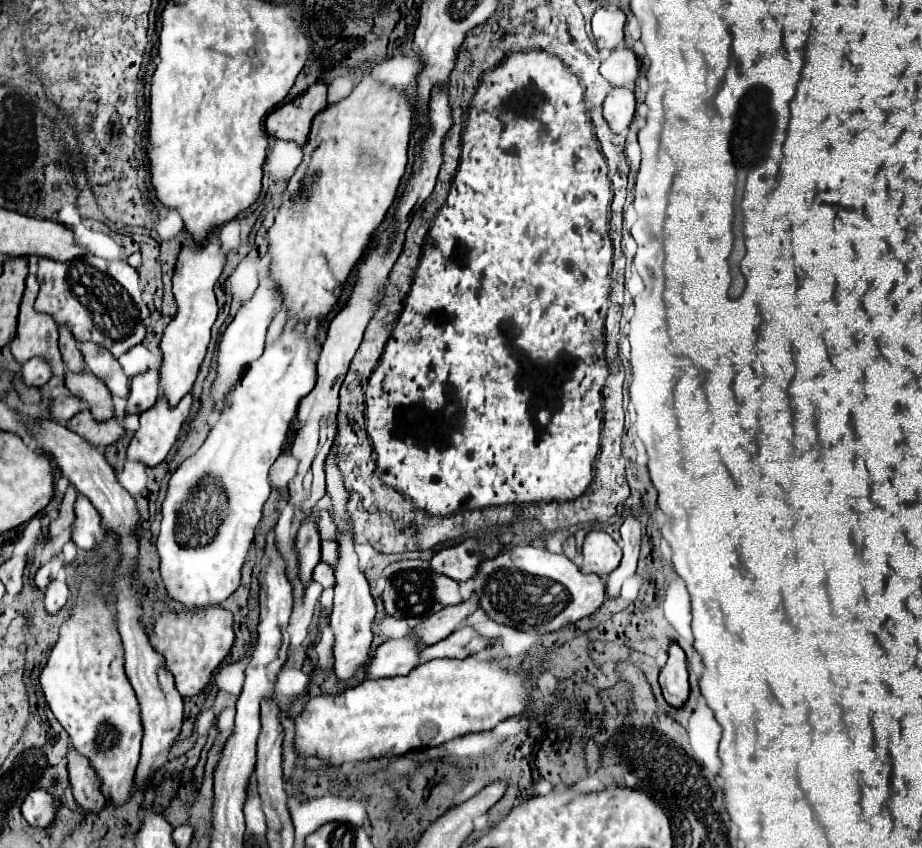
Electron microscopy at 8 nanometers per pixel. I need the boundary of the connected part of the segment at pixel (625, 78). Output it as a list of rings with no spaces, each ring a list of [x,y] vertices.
[[[622,45],[622,49],[614,49],[614,53],[610,53],[610,57],[602,63],[600,73],[612,87],[632,87],[640,75],[640,61],[634,51]]]

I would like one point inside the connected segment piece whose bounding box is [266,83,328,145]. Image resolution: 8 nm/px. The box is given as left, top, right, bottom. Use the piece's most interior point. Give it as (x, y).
(291, 122)

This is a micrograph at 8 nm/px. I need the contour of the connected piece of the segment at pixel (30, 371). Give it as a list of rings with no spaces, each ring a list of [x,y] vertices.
[[[34,357],[26,361],[26,365],[22,365],[22,381],[28,387],[42,387],[50,377],[50,365],[46,365],[46,361],[40,357]]]

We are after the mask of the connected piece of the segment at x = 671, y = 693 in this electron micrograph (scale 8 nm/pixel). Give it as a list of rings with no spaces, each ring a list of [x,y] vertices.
[[[676,643],[670,645],[668,663],[660,671],[660,687],[668,705],[682,707],[688,701],[690,685],[688,685],[688,671],[686,671],[686,655]]]

